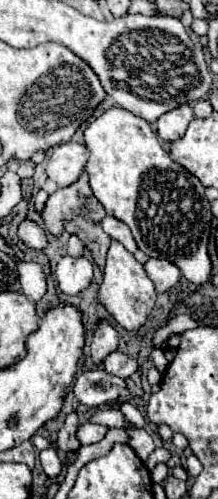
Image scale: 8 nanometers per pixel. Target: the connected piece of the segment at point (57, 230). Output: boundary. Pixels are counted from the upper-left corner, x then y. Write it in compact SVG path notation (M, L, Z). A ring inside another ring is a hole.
M84 171L76 183L58 189L50 195L46 201L46 207L42 211L42 219L46 223L46 229L54 235L60 235L64 231L62 223L66 219L72 219L76 215L82 215L88 221L100 223L100 219L106 215L102 205L94 201L92 189L88 185L88 173Z

